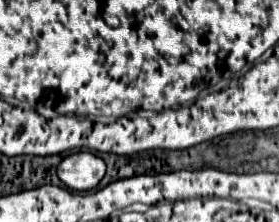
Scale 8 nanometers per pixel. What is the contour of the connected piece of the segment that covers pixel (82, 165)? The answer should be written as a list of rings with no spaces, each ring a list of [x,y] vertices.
[[[89,151],[65,157],[57,167],[59,179],[73,191],[89,191],[99,185],[105,175],[105,161]]]

